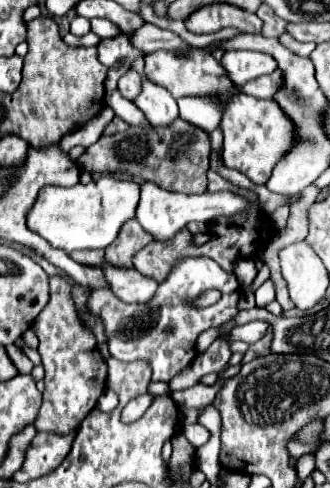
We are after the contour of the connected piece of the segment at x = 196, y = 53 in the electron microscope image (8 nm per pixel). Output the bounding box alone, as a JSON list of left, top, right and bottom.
[145,48,233,98]

